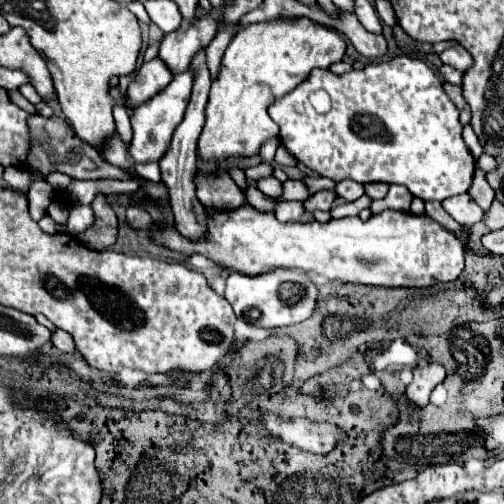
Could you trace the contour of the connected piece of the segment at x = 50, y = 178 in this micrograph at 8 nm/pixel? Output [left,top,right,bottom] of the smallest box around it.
[47,171,71,189]

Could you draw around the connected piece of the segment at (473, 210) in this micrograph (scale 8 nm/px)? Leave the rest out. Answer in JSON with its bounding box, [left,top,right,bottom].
[443,193,483,227]

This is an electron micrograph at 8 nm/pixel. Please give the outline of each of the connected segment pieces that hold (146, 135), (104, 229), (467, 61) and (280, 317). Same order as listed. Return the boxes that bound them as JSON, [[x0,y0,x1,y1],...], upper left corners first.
[[129,69,195,163],[77,195,117,251],[439,45,473,71],[225,269,319,327]]

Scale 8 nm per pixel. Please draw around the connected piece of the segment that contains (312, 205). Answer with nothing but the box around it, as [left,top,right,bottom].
[303,191,335,211]

